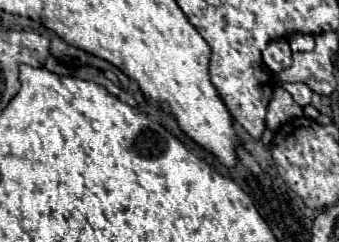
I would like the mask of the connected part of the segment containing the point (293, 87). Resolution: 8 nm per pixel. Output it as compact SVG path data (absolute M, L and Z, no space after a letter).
M278 82L278 86L282 86L286 92L290 92L290 96L294 98L296 104L300 106L308 106L310 104L310 98L312 98L312 90L302 84L302 82L296 82L296 84L290 84L290 82Z

